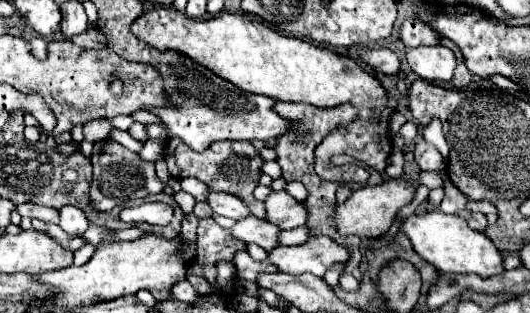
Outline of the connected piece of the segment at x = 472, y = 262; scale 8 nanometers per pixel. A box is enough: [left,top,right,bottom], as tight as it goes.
[401,210,503,278]

